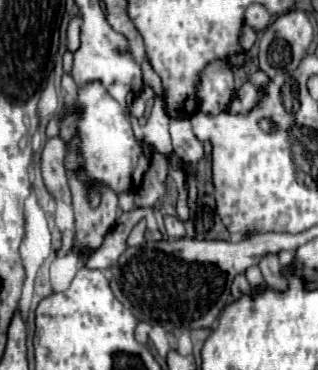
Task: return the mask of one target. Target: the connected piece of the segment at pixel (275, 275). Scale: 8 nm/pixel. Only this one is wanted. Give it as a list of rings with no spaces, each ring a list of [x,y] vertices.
[[[266,255],[260,261],[260,269],[262,269],[262,275],[266,279],[266,285],[270,289],[274,289],[274,291],[286,291],[288,289],[288,279],[284,277],[282,265],[278,263],[278,257],[276,255]]]

